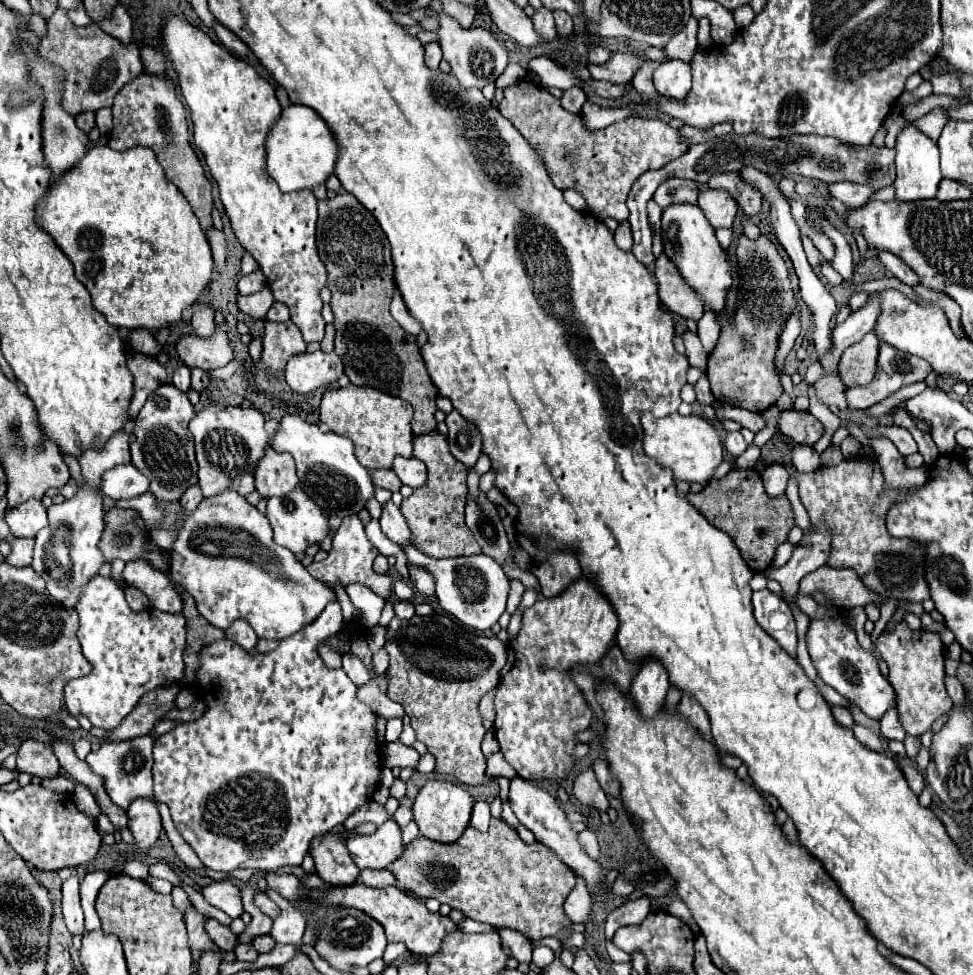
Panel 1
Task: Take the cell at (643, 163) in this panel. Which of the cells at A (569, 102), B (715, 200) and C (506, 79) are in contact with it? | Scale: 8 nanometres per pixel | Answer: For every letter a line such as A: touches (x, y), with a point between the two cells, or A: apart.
A: touches (567, 110)
B: apart
C: touches (514, 82)

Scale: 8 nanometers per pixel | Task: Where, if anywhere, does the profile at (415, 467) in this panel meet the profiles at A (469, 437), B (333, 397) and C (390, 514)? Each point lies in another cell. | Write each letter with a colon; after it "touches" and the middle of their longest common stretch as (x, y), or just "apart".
A: apart
B: touches (401, 456)
C: apart

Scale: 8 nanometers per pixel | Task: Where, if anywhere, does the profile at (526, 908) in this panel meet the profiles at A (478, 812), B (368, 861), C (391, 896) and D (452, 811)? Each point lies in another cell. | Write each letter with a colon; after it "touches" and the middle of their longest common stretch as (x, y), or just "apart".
A: touches (480, 830)
B: touches (398, 856)
C: touches (408, 892)
D: touches (444, 842)

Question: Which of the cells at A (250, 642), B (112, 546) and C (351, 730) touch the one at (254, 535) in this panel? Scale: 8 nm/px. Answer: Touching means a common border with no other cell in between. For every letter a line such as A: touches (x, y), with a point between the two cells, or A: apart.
A: touches (247, 622)
B: touches (169, 560)
C: touches (309, 622)

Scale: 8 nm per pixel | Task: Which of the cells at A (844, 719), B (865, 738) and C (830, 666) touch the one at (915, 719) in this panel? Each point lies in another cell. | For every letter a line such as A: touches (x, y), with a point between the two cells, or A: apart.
A: apart
B: apart
C: touches (893, 689)

